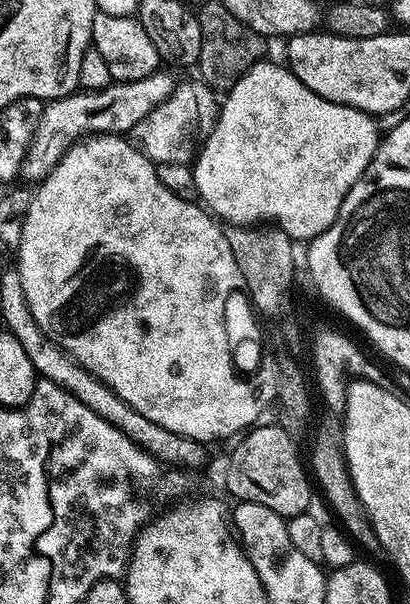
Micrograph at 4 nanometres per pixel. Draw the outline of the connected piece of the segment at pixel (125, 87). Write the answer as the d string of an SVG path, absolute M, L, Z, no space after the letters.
M158 70L147 78L108 84L98 92L78 90L71 96L48 101L21 162L21 172L34 172L37 178L48 176L66 149L88 134L132 133L135 125L143 122L143 118L147 118L147 114L151 114L151 110L155 110L159 102L173 93L174 83L174 77L169 77L165 70Z

